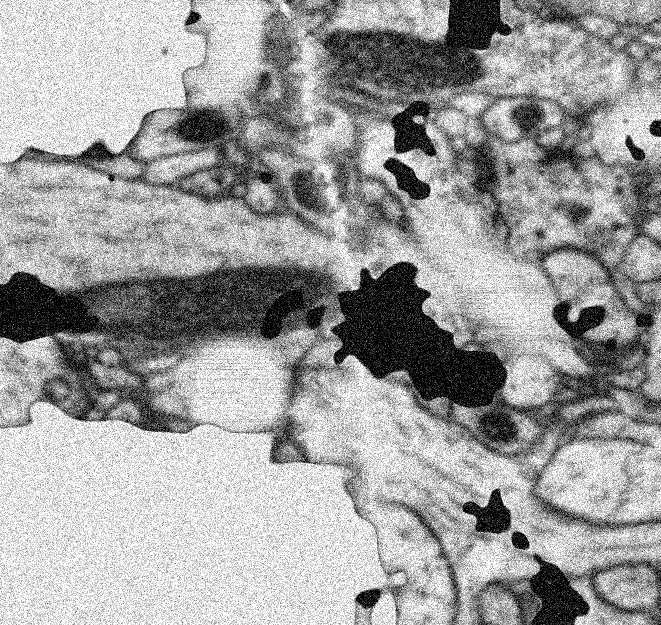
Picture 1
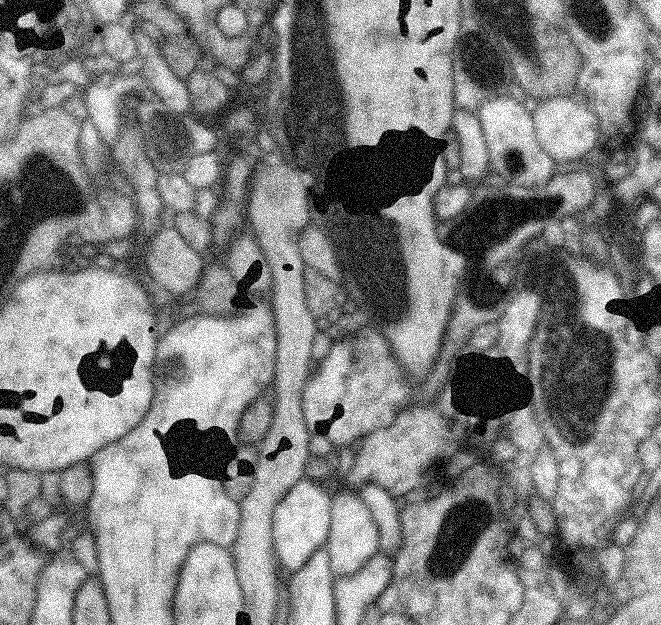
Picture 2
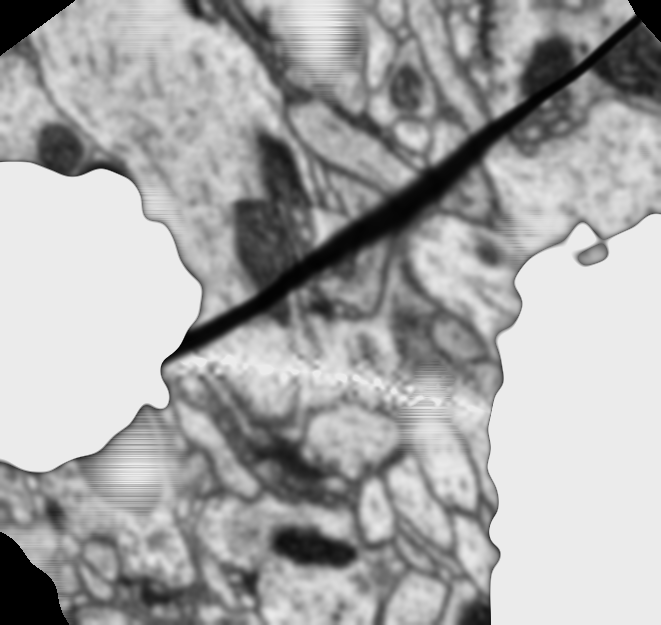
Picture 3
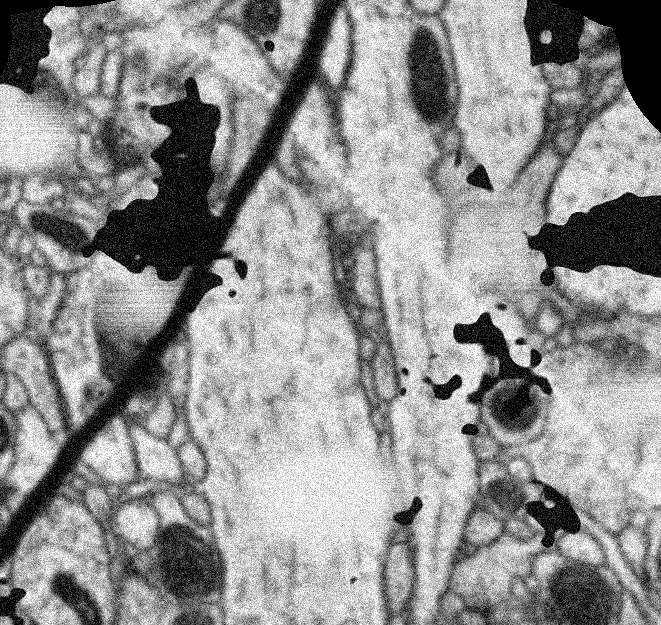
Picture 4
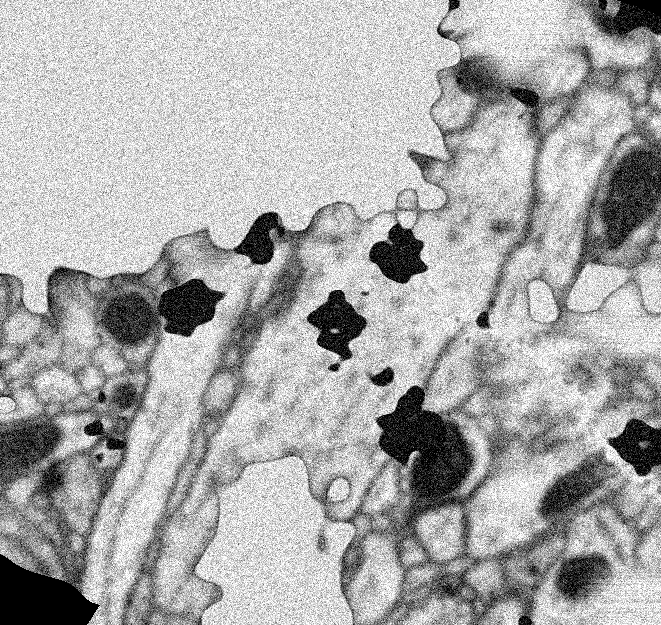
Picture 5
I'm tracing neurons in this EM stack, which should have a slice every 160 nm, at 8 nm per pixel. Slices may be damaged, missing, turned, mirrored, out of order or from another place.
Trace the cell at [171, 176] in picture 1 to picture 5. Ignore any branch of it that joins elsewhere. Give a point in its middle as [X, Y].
[442, 532]

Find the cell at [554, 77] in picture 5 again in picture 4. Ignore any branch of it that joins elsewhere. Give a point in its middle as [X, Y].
[237, 51]

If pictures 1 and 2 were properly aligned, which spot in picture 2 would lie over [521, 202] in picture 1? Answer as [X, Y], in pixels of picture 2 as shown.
[452, 514]

